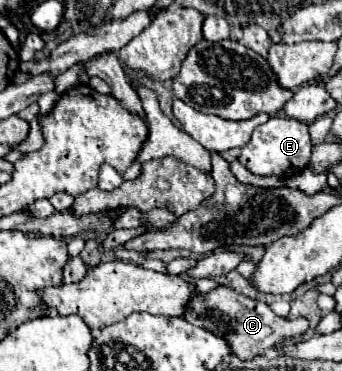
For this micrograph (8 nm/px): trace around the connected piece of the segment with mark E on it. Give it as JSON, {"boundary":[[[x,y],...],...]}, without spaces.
{"boundary":[[[278,115],[254,129],[252,139],[242,147],[238,161],[254,175],[276,175],[288,179],[298,175],[308,165],[310,153],[312,153],[312,143],[308,135],[308,125],[298,119]]]}

